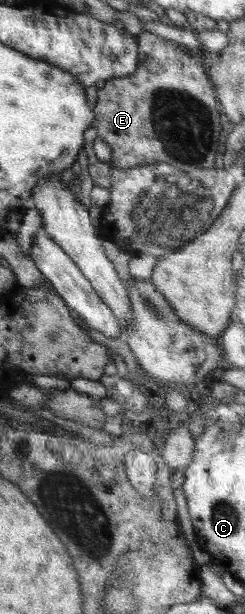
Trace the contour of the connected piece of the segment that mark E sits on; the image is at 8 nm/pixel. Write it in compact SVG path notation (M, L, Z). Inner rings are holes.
M144 31L144 34L140 34L140 36L136 39L138 45L137 49L139 61L135 71L132 74L128 74L128 76L116 77L105 81L103 88L97 92L96 105L93 107L95 111L96 124L94 124L94 128L88 129L84 136L84 149L88 155L88 170L90 170L90 176L92 180L94 180L94 184L96 184L96 186L102 186L102 188L106 189L110 189L110 171L112 171L112 169L129 170L132 168L152 165L156 163L167 163L172 167L179 165L185 169L190 169L192 167L204 170L213 169L215 158L220 145L220 112L218 112L218 108L216 108L217 100L215 97L215 92L213 91L213 83L206 73L206 61L198 55L192 54L185 45L168 40L167 38L162 38L161 36L156 36L150 31ZM96 138L100 138L100 140L106 143L112 151L112 158L110 158L110 162L108 162L108 164L100 162L100 160L98 160L95 156L94 140L96 140Z

